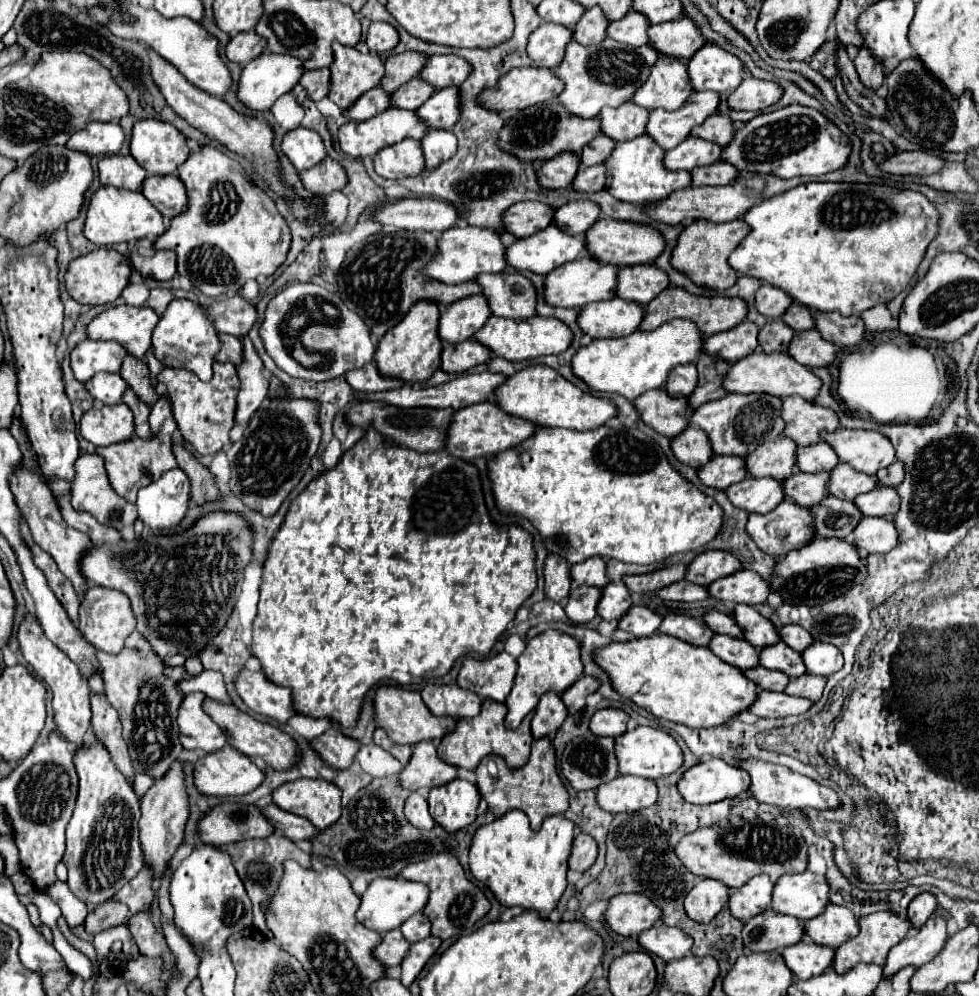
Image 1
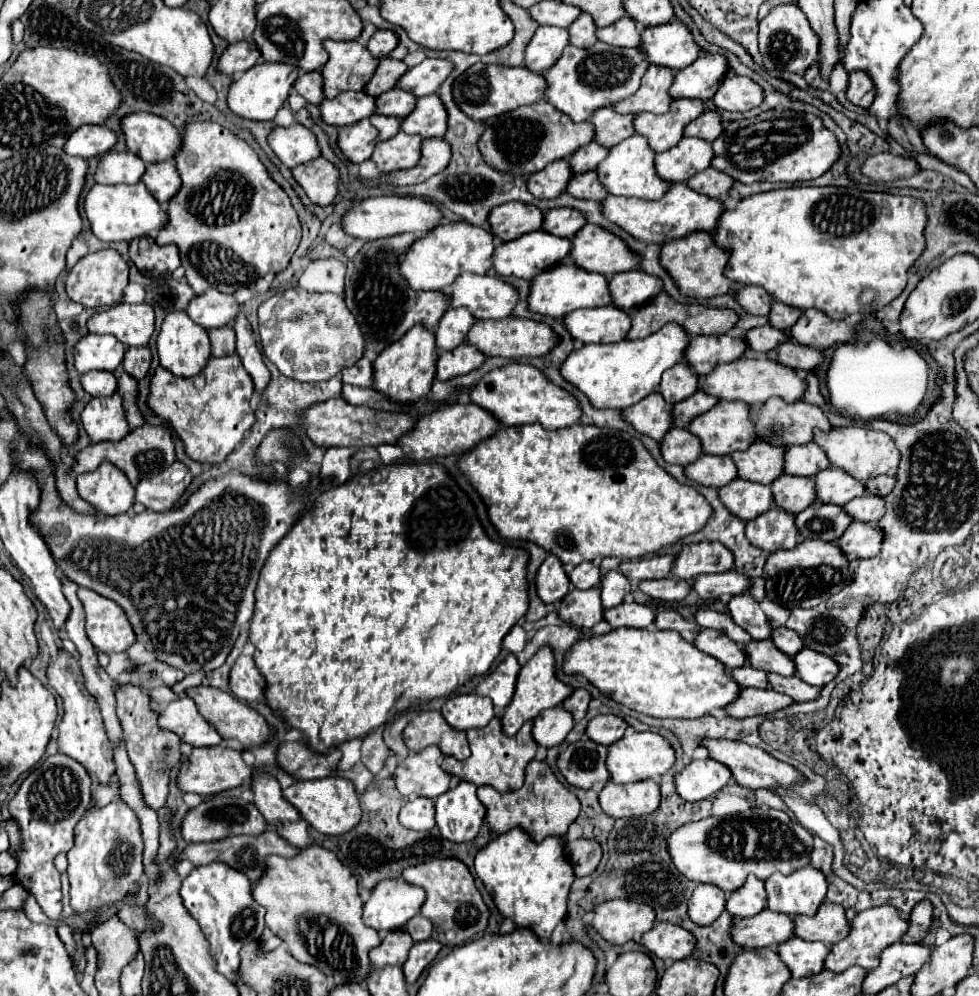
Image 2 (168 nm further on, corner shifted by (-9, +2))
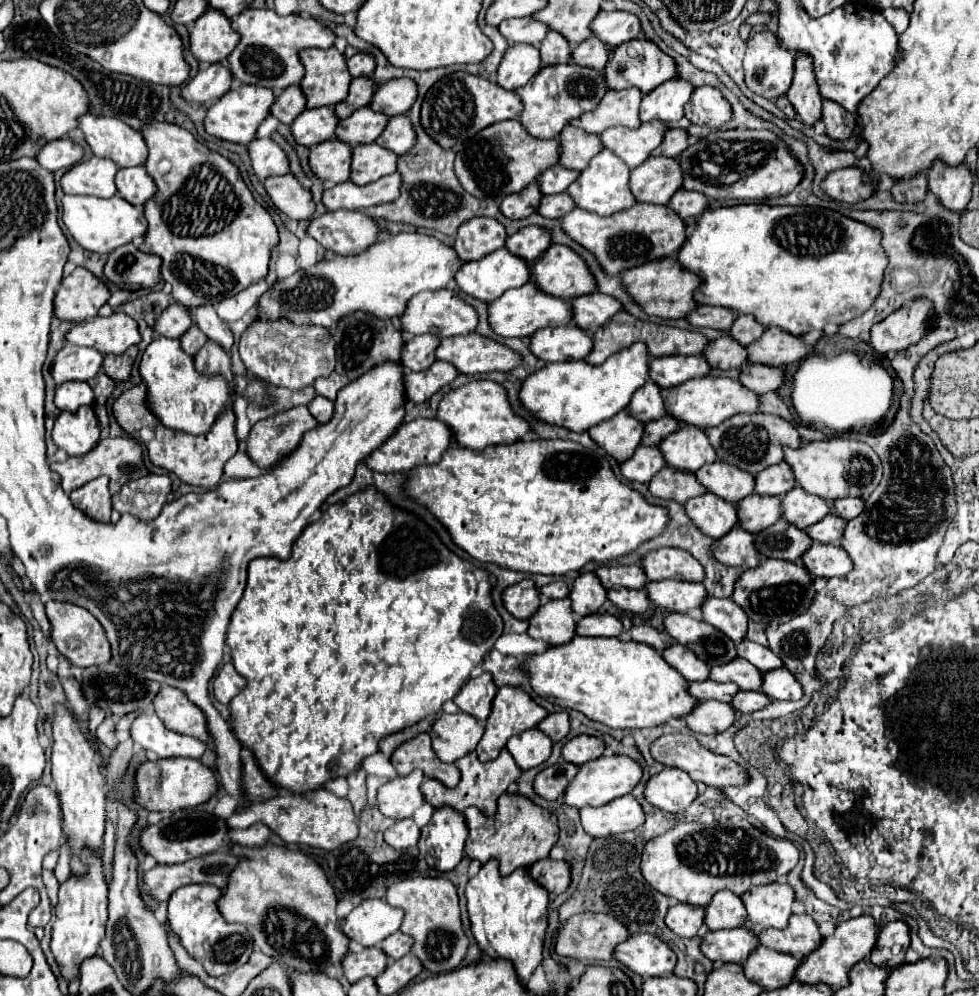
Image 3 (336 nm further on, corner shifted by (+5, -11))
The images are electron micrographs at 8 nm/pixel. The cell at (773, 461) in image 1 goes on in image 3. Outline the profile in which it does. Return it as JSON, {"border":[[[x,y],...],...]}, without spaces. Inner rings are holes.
{"border":[[[714,462],[714,464],[702,466],[696,472],[696,478],[712,494],[716,494],[722,500],[728,500],[732,504],[754,492],[754,476],[736,466],[724,464],[724,462]]]}

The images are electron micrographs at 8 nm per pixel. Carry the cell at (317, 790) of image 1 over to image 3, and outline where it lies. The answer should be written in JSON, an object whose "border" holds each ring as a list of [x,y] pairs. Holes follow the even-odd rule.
{"border":[[[326,788],[306,794],[280,794],[266,802],[244,804],[238,806],[236,812],[226,820],[230,828],[248,828],[258,822],[268,826],[286,844],[306,844],[322,850],[334,850],[346,842],[352,842],[358,836],[356,814],[352,810],[350,800],[338,798]]]}

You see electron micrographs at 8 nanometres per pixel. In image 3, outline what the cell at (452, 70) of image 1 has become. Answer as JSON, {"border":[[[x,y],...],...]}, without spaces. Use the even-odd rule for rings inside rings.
{"border":[[[396,78],[380,84],[370,100],[370,108],[374,112],[386,114],[386,116],[398,116],[406,114],[410,106],[414,104],[418,96],[418,90],[414,86],[414,80],[410,78]]]}

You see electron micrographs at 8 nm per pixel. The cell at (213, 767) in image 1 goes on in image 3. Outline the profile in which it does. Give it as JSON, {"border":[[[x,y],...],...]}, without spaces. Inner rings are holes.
{"border":[[[160,758],[154,762],[146,760],[138,766],[134,784],[134,802],[150,812],[174,812],[182,808],[194,808],[208,802],[218,790],[218,780],[214,772],[194,758]]]}

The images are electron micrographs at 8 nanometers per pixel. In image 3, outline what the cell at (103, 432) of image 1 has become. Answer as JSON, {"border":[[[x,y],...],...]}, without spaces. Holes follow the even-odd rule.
{"border":[[[82,406],[76,412],[62,412],[54,422],[52,440],[68,456],[90,452],[100,440],[98,420],[92,406]]]}

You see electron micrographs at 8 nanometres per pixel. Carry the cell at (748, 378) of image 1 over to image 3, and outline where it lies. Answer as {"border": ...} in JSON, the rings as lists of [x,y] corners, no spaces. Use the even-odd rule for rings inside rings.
{"border":[[[712,376],[692,378],[680,386],[662,390],[662,400],[666,412],[672,418],[702,430],[710,426],[718,426],[730,416],[740,412],[748,412],[748,414],[758,412],[758,396],[752,390],[746,390],[738,380],[730,380],[730,378],[712,378]]]}

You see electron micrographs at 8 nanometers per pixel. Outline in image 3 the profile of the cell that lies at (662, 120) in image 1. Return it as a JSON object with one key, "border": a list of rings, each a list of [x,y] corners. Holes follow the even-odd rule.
{"border":[[[652,120],[642,124],[636,130],[614,126],[600,134],[600,142],[604,148],[612,150],[628,168],[640,166],[654,148],[662,142],[664,122]]]}

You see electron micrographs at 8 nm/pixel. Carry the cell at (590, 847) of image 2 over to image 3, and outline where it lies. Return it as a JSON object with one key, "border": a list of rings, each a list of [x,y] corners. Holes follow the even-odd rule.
{"border":[[[538,860],[528,868],[528,874],[550,894],[562,894],[570,884],[570,864],[564,860]]]}

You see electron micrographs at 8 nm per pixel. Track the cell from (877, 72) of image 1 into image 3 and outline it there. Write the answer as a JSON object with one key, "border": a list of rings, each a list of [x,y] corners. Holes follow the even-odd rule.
{"border":[[[824,100],[822,120],[826,124],[826,136],[832,140],[848,140],[856,124],[856,116],[850,116],[840,104],[832,104],[830,100]]]}

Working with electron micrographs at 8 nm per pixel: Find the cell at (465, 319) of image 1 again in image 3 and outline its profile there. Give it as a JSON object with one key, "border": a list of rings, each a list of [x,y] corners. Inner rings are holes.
{"border":[[[414,336],[404,342],[404,350],[400,356],[400,366],[406,372],[422,372],[436,360],[436,346],[440,338],[438,336]]]}

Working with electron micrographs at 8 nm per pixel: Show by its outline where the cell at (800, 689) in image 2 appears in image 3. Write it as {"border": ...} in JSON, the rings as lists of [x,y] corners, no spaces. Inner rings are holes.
{"border":[[[738,692],[738,696],[734,696],[730,704],[738,714],[752,714],[756,710],[762,710],[768,702],[770,698],[762,692]]]}

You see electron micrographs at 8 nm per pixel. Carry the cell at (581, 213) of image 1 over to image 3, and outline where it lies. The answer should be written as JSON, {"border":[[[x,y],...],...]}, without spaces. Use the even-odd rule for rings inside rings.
{"border":[[[526,226],[506,238],[506,248],[526,262],[534,262],[550,246],[550,232],[538,226]]]}

